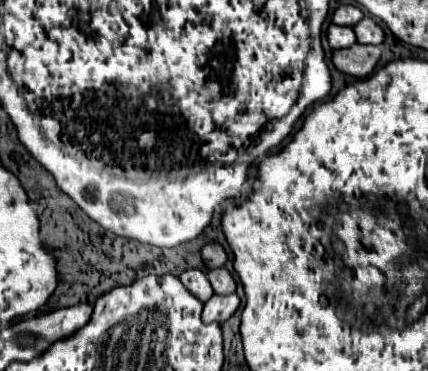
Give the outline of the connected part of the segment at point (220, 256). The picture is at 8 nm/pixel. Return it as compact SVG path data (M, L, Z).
M209 243L209 245L205 245L205 247L201 249L201 257L203 257L207 269L223 267L225 261L227 261L227 253L225 253L225 249L223 249L221 245L217 245L217 243Z

